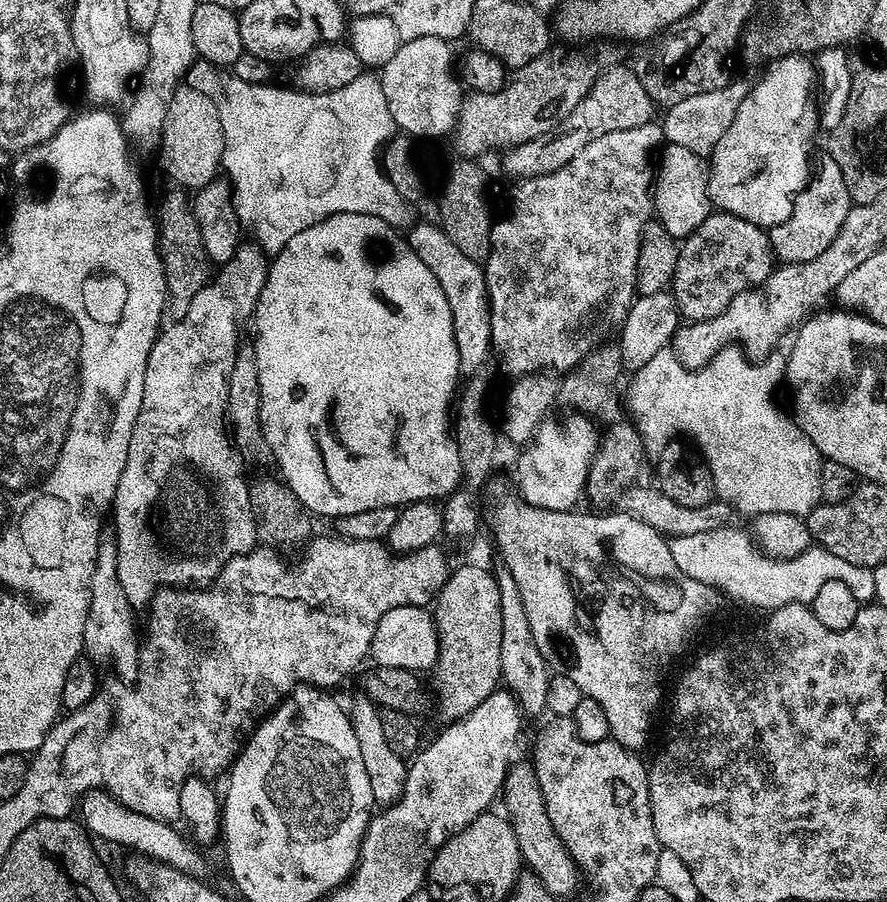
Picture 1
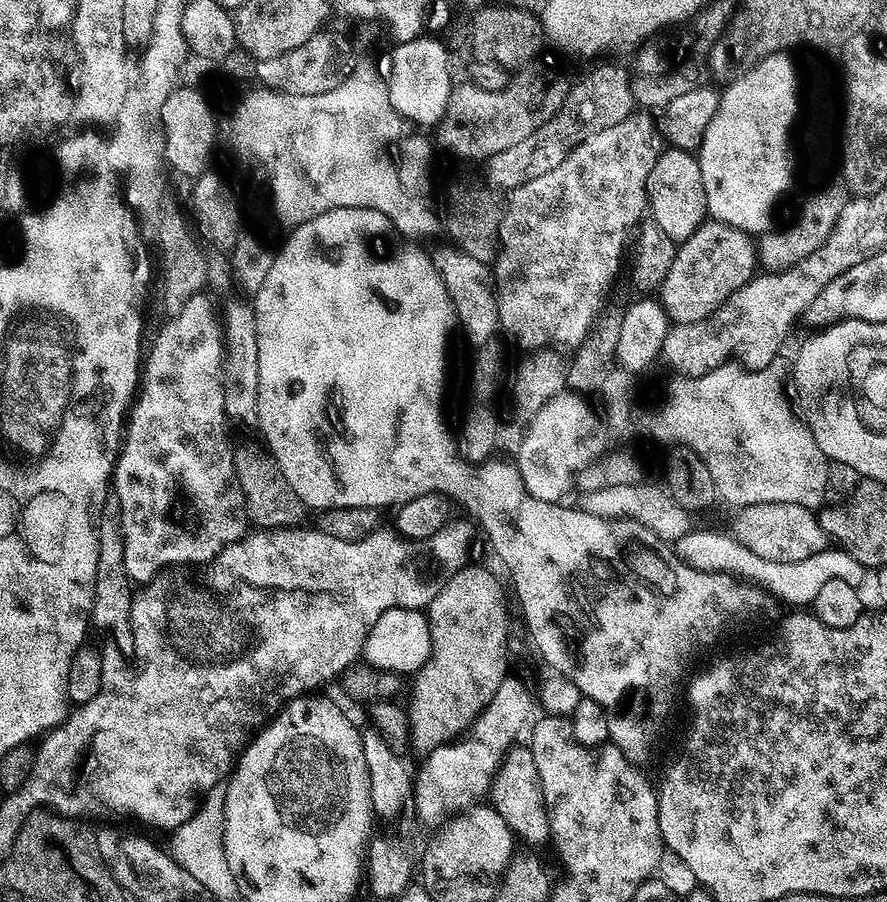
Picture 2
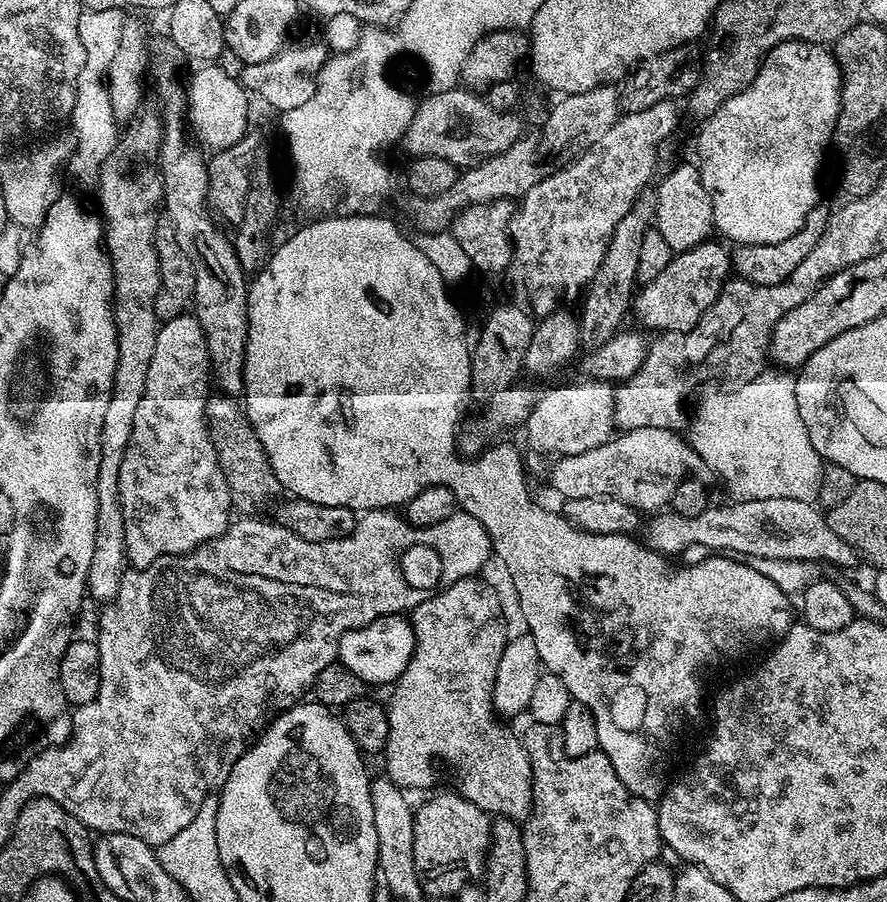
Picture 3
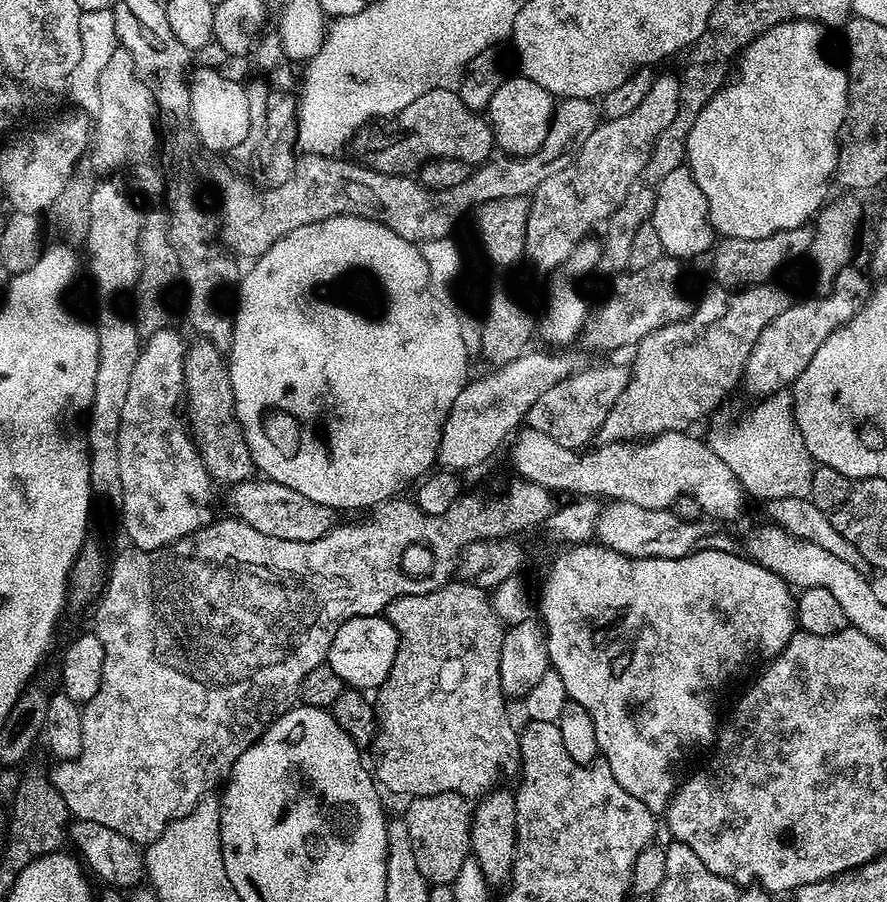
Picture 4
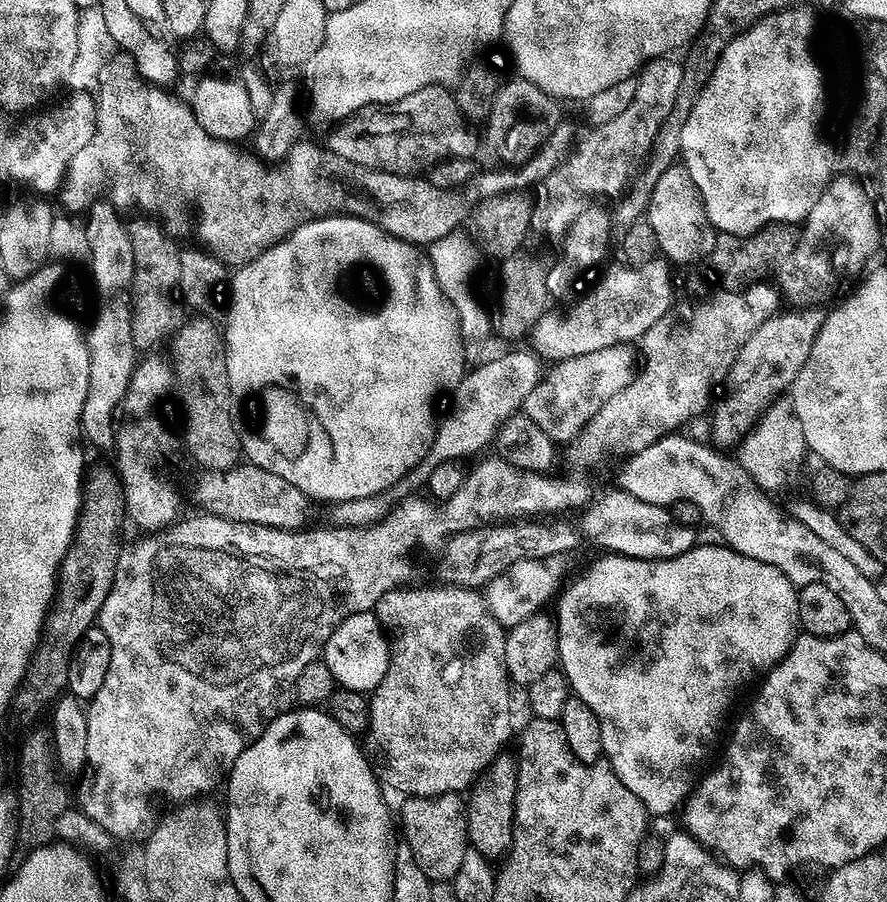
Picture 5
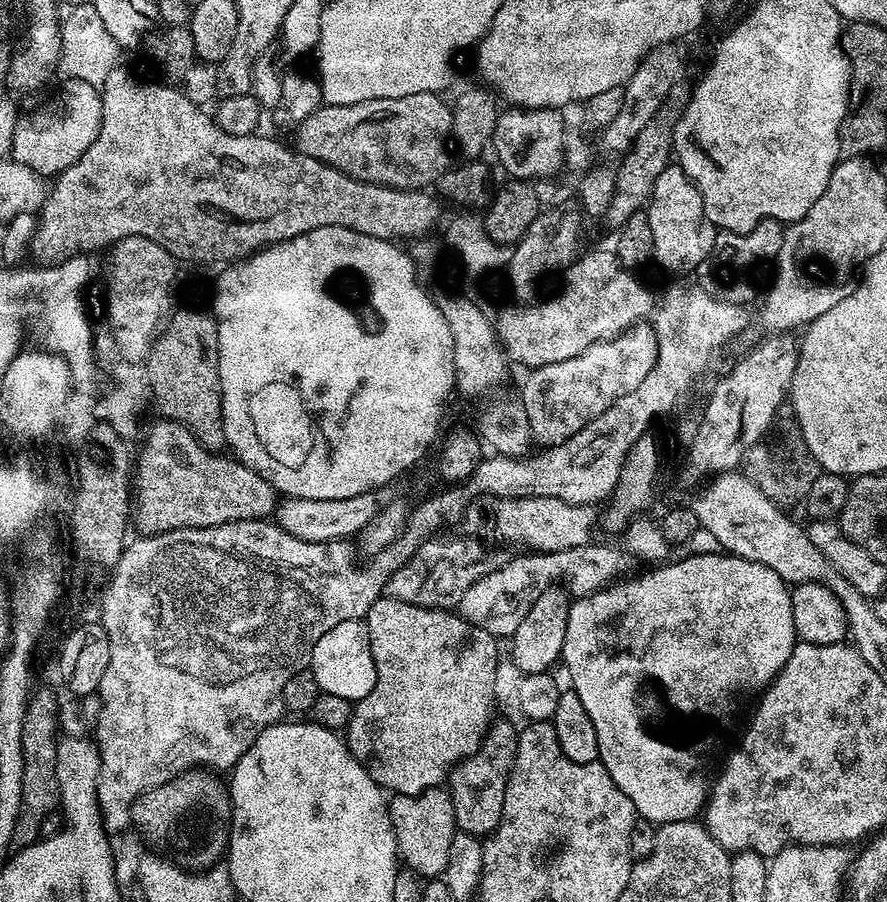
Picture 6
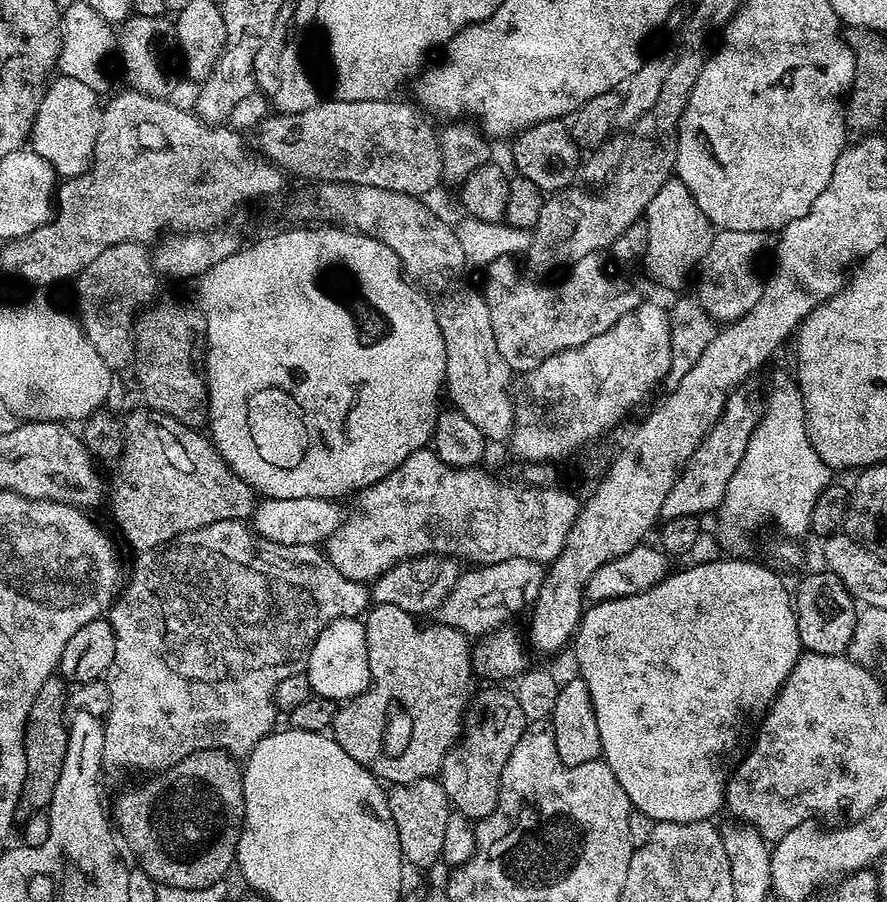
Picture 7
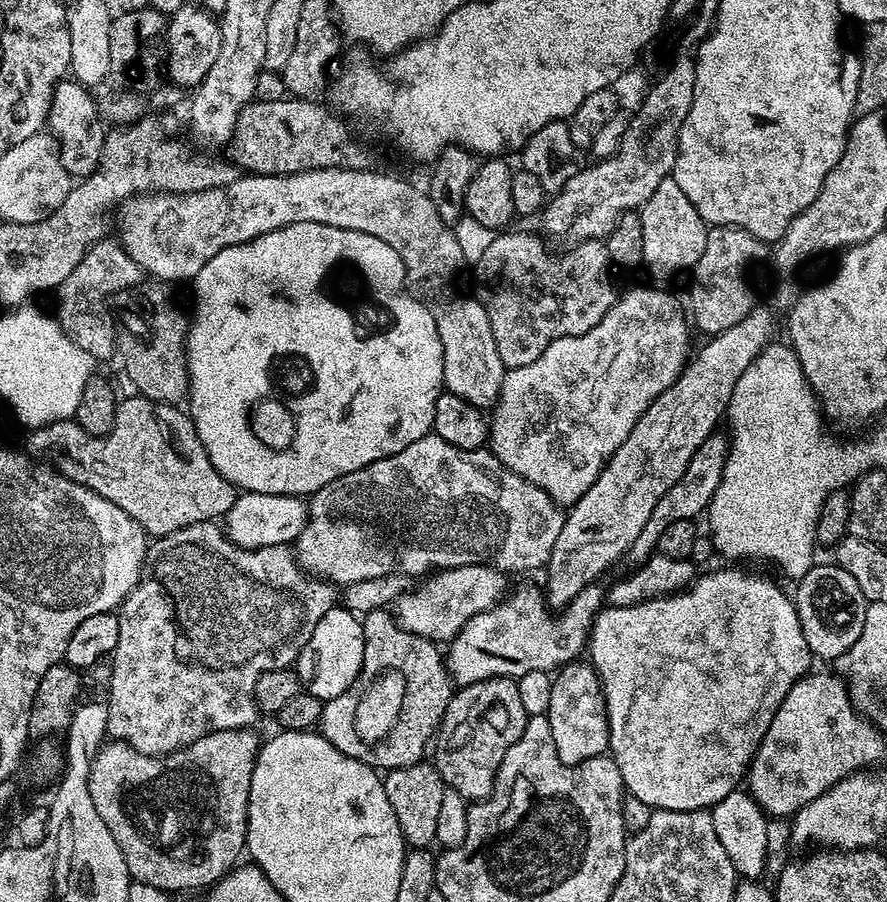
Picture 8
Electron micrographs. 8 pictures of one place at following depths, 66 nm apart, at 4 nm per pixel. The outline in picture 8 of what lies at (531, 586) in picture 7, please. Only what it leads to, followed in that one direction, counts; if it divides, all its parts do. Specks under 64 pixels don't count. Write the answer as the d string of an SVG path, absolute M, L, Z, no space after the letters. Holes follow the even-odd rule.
M485 564L441 569L424 586L404 593L394 605L394 615L408 633L428 640L450 642L460 633L466 622L500 603L508 590L507 575Z

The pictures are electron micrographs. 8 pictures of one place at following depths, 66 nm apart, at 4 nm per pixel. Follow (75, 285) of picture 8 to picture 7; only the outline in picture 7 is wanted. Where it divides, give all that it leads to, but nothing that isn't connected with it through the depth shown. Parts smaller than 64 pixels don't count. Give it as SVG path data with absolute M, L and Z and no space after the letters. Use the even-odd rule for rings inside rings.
M131 240L118 246L110 246L110 250L102 250L102 254L98 254L98 258L90 262L90 266L83 268L74 277L75 315L79 326L109 368L119 370L133 363L136 354L134 329L138 313L157 299L159 279L161 277L152 262L149 249Z

